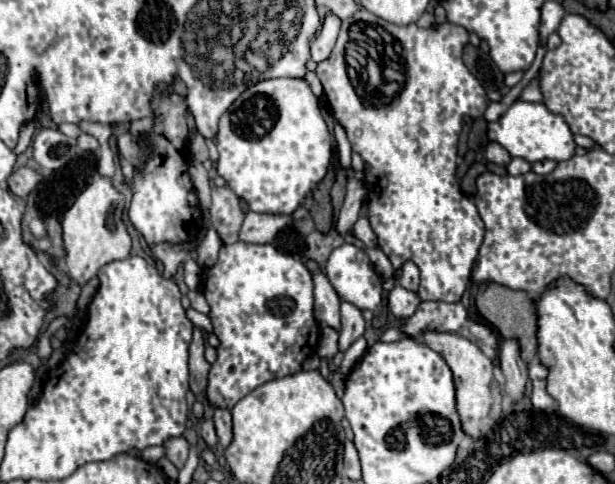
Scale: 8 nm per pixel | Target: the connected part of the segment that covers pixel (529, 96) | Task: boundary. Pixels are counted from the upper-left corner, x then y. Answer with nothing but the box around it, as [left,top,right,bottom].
[519,75,541,103]

